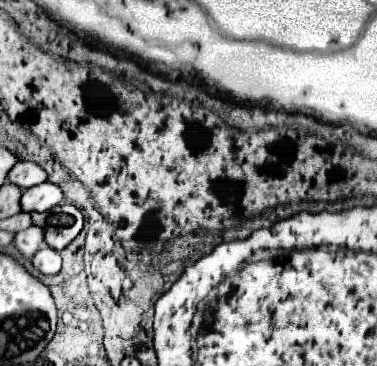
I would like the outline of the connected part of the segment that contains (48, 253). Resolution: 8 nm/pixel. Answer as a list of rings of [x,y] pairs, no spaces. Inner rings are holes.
[[[43,246],[35,256],[33,256],[33,266],[41,274],[57,274],[61,270],[61,256],[57,250]]]

